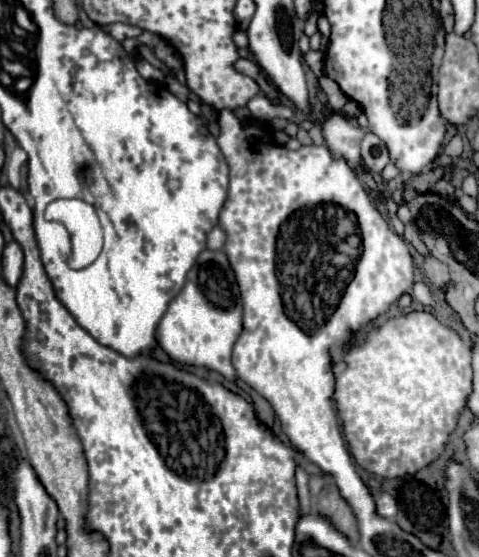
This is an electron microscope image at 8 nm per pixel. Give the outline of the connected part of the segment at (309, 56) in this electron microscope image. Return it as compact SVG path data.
M307 51L305 53L305 63L313 69L313 73L317 75L317 77L321 77L323 75L323 51Z

